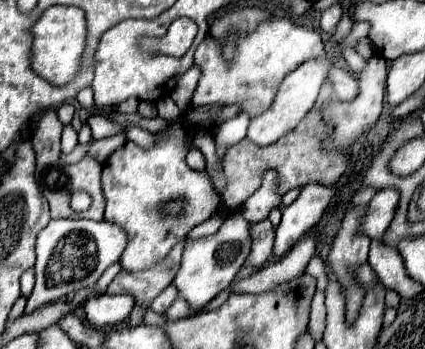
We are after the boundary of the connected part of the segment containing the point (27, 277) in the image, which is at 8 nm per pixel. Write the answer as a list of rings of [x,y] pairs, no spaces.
[[[27,269],[23,275],[21,275],[21,295],[29,297],[31,289],[35,285],[35,275],[33,275],[33,269]]]

